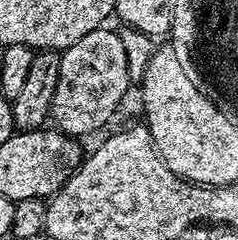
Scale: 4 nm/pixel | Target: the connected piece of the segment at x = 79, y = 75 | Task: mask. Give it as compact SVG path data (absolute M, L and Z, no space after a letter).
M100 26L62 51L59 59L57 90L54 91L50 117L53 122L55 120L54 125L64 135L76 138L75 136L87 134L110 118L128 86L131 86L127 49L126 42L124 43L117 33L107 29L107 26Z

